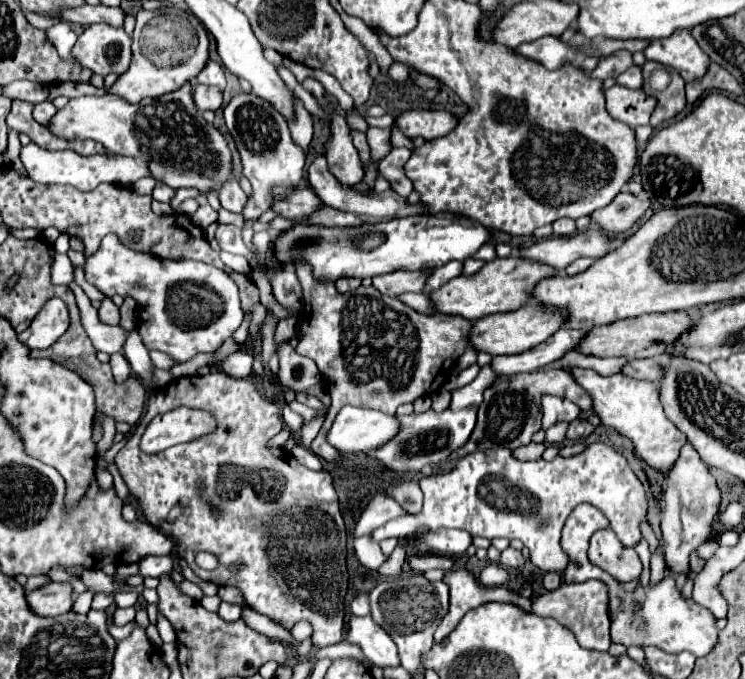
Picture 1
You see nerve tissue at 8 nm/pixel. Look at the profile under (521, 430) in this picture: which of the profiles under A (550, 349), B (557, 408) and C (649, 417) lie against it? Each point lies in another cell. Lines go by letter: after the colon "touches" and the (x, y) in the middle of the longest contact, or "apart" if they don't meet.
A: touches (521, 372)
B: touches (557, 396)
C: touches (581, 387)

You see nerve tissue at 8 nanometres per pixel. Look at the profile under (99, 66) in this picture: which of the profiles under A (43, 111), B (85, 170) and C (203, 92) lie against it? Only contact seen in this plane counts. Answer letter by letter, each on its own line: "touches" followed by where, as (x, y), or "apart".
A: apart
B: apart
C: apart

